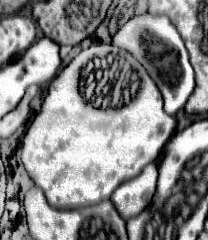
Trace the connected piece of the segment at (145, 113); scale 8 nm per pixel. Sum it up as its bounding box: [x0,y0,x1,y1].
[20,50,176,208]

